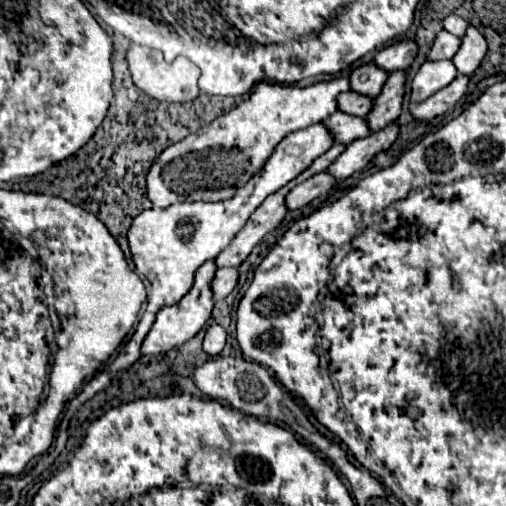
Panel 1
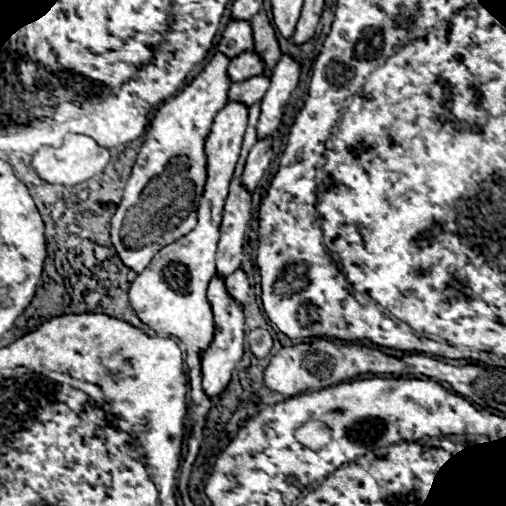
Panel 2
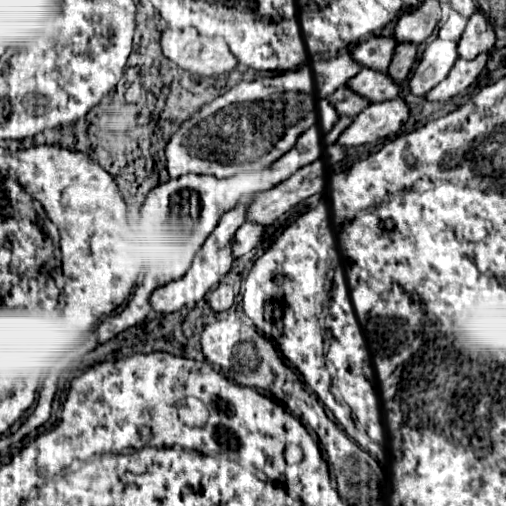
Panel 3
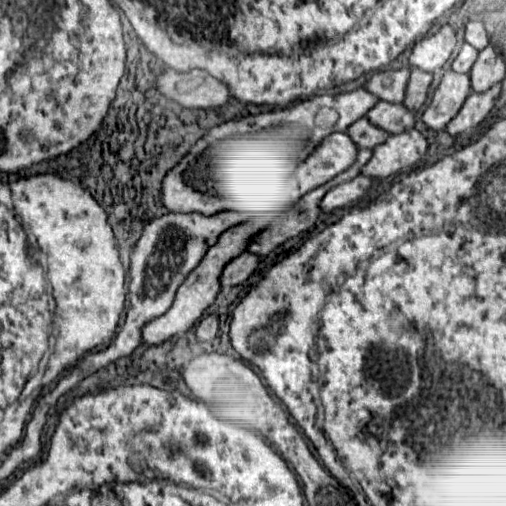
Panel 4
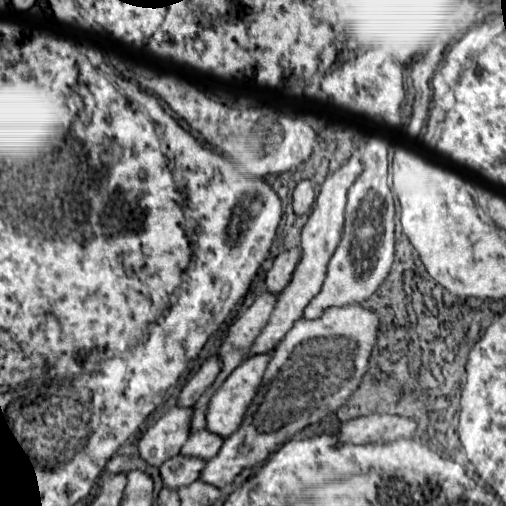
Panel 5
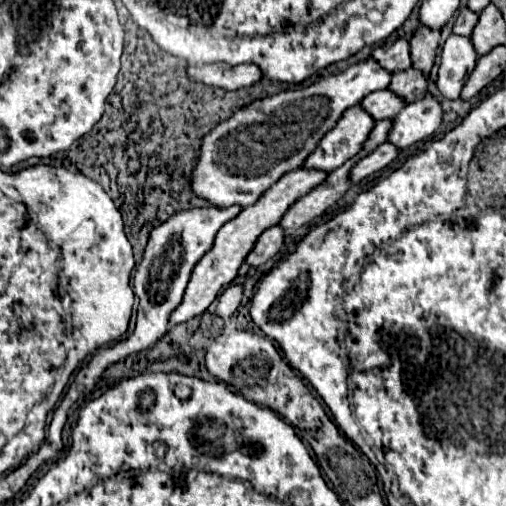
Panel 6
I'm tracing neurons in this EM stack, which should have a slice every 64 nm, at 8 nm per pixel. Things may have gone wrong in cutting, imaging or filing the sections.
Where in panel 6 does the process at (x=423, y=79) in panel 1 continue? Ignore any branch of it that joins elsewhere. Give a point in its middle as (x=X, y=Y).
(x=459, y=57)

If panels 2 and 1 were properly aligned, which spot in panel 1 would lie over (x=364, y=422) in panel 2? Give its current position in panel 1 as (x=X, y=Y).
(x=256, y=460)

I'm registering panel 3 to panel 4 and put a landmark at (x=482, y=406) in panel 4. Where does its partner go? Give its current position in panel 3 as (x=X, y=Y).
(x=476, y=370)

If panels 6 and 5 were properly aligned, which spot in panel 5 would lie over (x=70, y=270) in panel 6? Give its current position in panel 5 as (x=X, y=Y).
(x=460, y=197)

